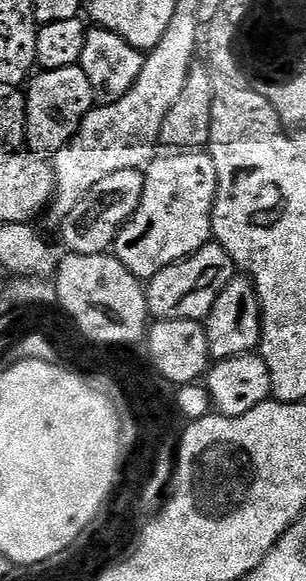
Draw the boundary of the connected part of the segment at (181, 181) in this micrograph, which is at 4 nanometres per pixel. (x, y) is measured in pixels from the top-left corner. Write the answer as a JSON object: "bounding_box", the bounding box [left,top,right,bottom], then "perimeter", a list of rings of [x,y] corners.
{"bounding_box":[114,148,218,282],"perimeter":[[[181,148],[179,150],[164,150],[152,157],[144,172],[144,190],[142,202],[138,210],[124,223],[116,243],[114,255],[116,259],[130,270],[141,282],[154,279],[162,270],[171,264],[177,264],[187,256],[193,256],[202,250],[213,239],[212,234],[212,207],[216,205],[216,187],[218,174],[211,156],[207,151],[195,148]]]}

